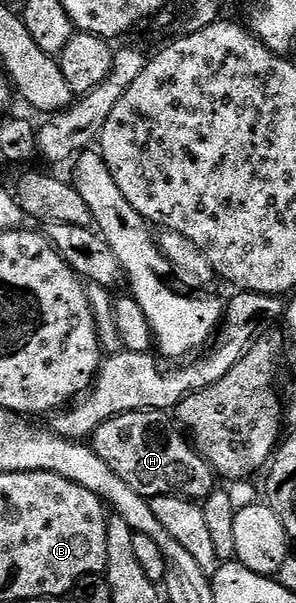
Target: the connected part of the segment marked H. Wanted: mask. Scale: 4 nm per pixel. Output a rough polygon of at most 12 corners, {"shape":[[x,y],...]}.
{"shape":[[163,411],[102,421],[90,446],[134,493],[206,500],[212,466]]}

